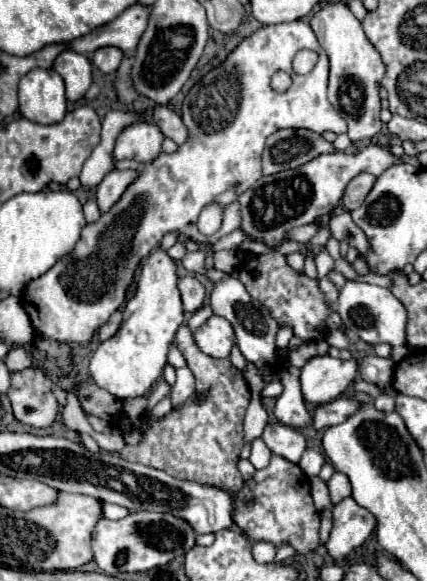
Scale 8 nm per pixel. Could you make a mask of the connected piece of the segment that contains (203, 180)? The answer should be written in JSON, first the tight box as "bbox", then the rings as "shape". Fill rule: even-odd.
{"bbox":[21,21,347,345],"shape":[[[291,21],[291,23],[279,23],[279,25],[267,25],[255,31],[251,37],[247,37],[219,67],[209,71],[199,83],[193,85],[193,89],[187,93],[181,117],[183,123],[189,129],[189,141],[179,145],[179,149],[173,155],[161,153],[153,163],[143,165],[139,177],[127,187],[123,197],[101,215],[99,223],[85,225],[81,239],[73,253],[65,255],[61,261],[57,261],[45,275],[41,275],[37,281],[31,281],[27,285],[25,295],[21,297],[21,305],[31,317],[33,327],[39,335],[57,339],[57,341],[71,341],[77,345],[83,345],[91,341],[95,331],[107,323],[113,311],[121,307],[125,301],[125,291],[133,279],[133,273],[143,257],[147,257],[161,241],[163,235],[175,231],[187,239],[193,239],[195,243],[213,245],[227,233],[241,227],[241,211],[239,203],[231,203],[225,211],[225,221],[221,229],[207,237],[199,233],[197,229],[197,217],[201,209],[211,203],[217,195],[227,191],[229,187],[237,187],[237,193],[247,191],[257,179],[261,179],[261,153],[265,139],[273,135],[279,129],[309,129],[315,133],[323,131],[335,131],[335,133],[347,133],[347,123],[341,119],[341,115],[333,109],[327,97],[329,78],[329,59],[321,45],[317,43],[317,37],[313,35],[309,23],[303,21]],[[299,49],[313,49],[319,55],[317,65],[307,75],[297,75],[291,69],[291,61]],[[277,71],[285,71],[291,75],[293,83],[285,93],[277,93],[271,89],[271,75]]]}

